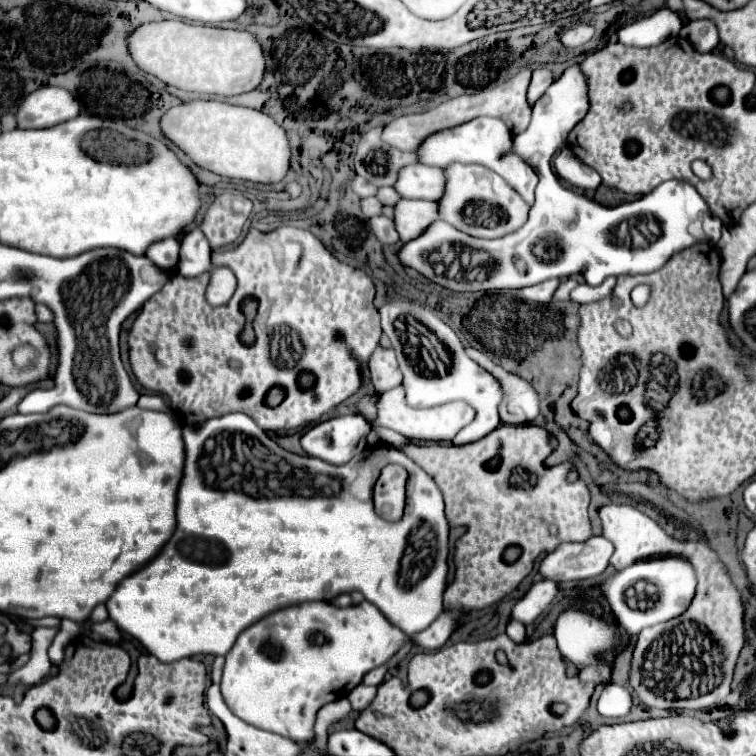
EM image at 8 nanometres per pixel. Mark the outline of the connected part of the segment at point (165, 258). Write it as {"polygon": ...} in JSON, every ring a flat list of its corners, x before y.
{"polygon":[[163,239,163,241,157,241,153,243,149,249,147,249,147,257,157,265,157,267,163,267,169,271,169,267,173,269,179,261,179,239]]}

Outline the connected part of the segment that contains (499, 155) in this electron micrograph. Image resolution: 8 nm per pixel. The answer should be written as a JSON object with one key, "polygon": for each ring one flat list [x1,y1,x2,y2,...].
{"polygon":[[477,117,469,123,463,123,455,129,445,129,439,131,431,137,427,137,419,149,419,163,425,165,437,165,437,167,447,167,451,163,479,163,495,173,499,173,529,205,533,203,533,191,537,187,537,173,529,163,525,163,519,155,513,153,513,135,507,129,507,125,501,119,495,117]]}

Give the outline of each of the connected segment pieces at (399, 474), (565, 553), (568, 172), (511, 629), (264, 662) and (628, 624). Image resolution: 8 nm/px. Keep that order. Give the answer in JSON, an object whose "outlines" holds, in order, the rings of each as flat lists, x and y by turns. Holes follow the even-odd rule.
{"outlines":[[[387,465,381,471,381,477,377,479,375,485,375,511,387,519,387,521,397,521,399,515,403,515,405,507,405,481,407,481,407,471,401,465]],[[591,537,585,543,563,543,549,553,539,573,551,581,569,581,569,571,605,571,615,547,605,537]],[[563,149,559,151,559,155,555,157,555,169,557,175,561,179,565,179,567,183,571,183,573,187,579,187,583,191,595,191,601,185,601,177,595,169,587,167,583,161,579,161,575,157,575,153,571,149]],[[511,619,507,623,507,635,515,641,515,643,523,643,525,641,525,625,521,621,515,621]],[[327,601,293,605,263,617,237,637,233,649,225,655,221,693,227,707,243,721,293,741,311,741,317,711,331,701,347,697,367,671,385,665,407,641,409,635,395,629,395,625,369,601,345,609]],[[659,557,659,559,647,559,647,561,637,561,635,565,623,569,623,571,615,571,613,575,609,575,605,581,599,583,599,589,601,593,609,599,609,605,611,605,611,611,613,615,617,617,619,625,623,625,623,631,627,633,627,637,635,637,641,629,645,627,651,627,655,623,663,623,663,621,669,621,673,617,679,617,681,613,687,611,687,607,691,605,693,597,695,597,695,587,697,587,697,577,695,577,695,569,693,565,687,561,687,559,681,559,681,557],[637,581,649,581,653,585,659,587,659,601,655,603,653,609,647,609,647,611,637,611,637,609,631,609,627,607,627,601,625,601,625,591,629,587,633,587]]]}

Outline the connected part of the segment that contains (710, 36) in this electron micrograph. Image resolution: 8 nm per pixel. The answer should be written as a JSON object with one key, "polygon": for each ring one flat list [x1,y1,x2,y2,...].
{"polygon":[[695,19,695,21,685,23,683,29,681,29,681,37,687,39,701,53,703,51,713,51,719,43,715,23,707,21,707,19]]}

